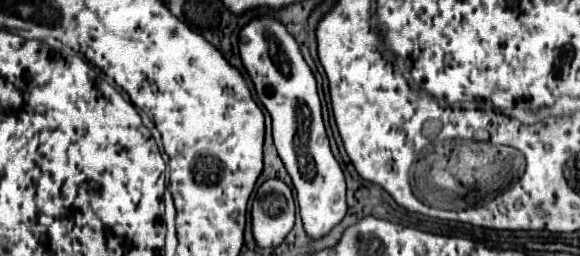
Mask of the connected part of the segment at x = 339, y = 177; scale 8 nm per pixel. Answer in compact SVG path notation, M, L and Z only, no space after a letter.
M256 16L238 34L238 50L248 70L258 100L272 116L272 134L278 154L298 192L304 232L310 240L320 240L346 216L344 172L330 150L326 138L316 78L302 58L298 42L274 16Z

